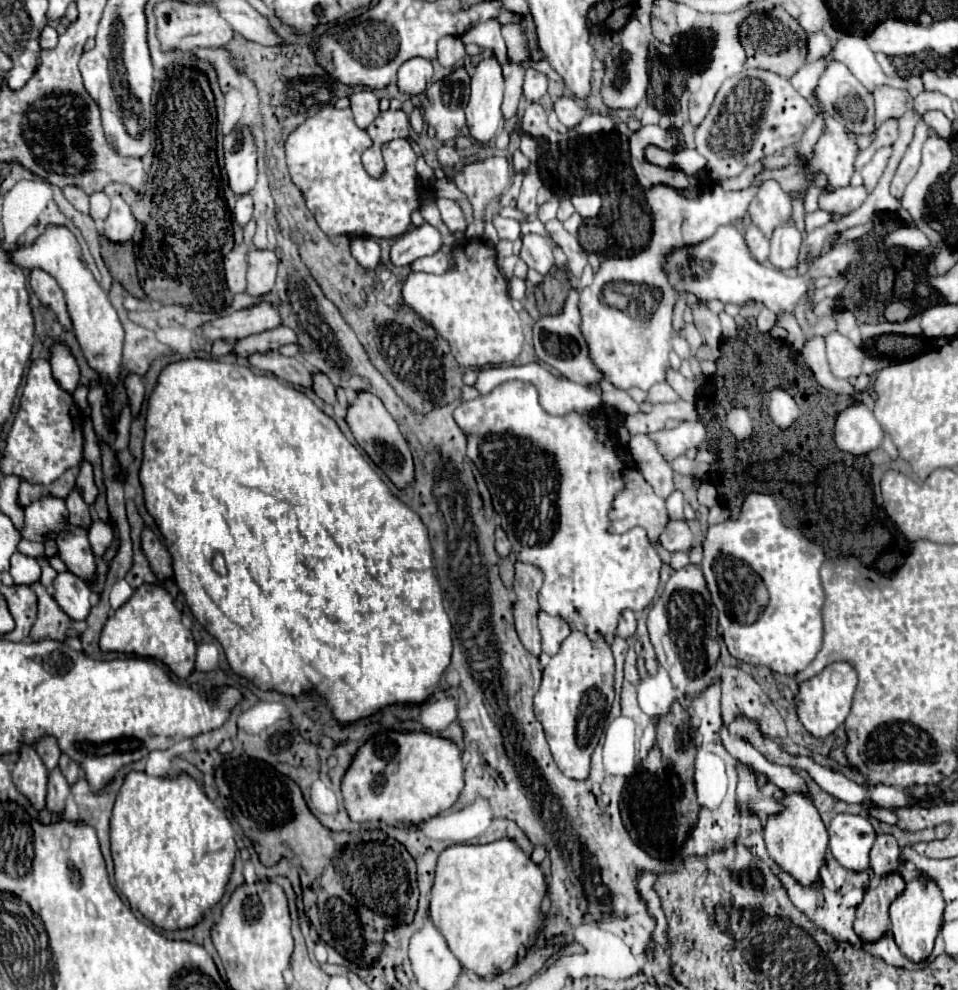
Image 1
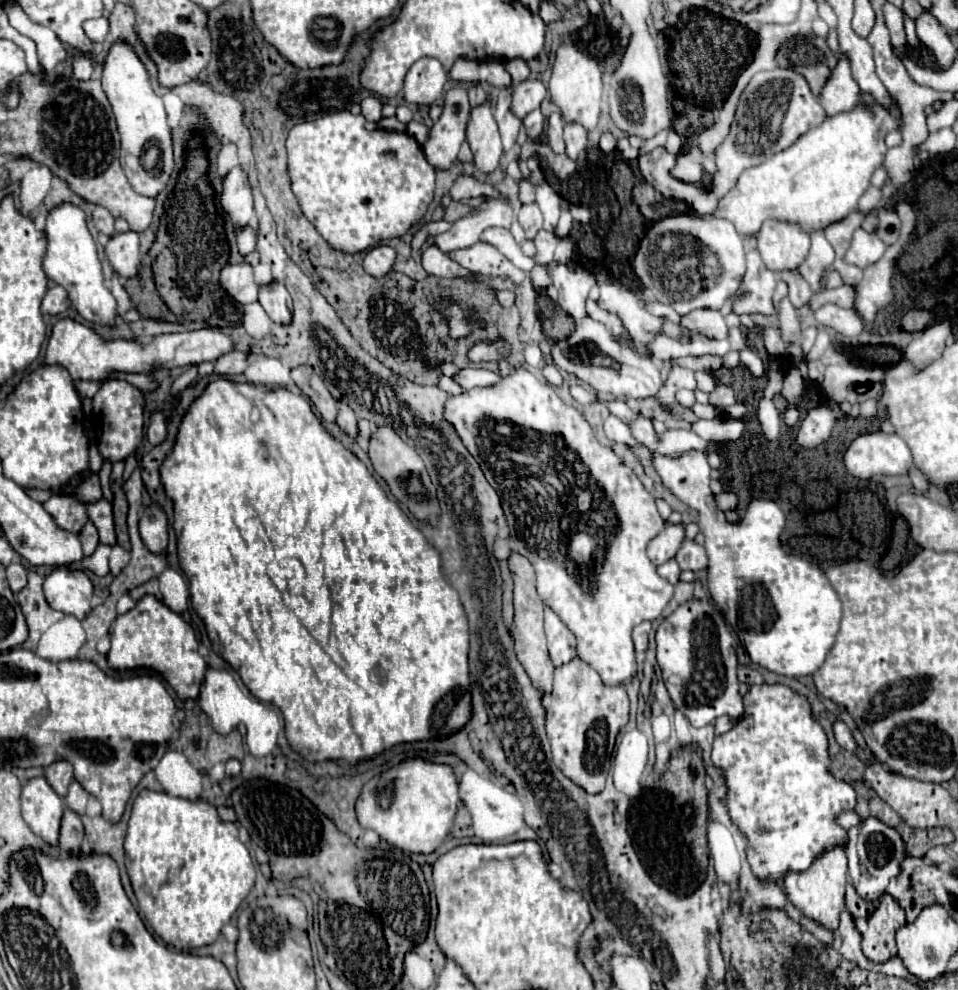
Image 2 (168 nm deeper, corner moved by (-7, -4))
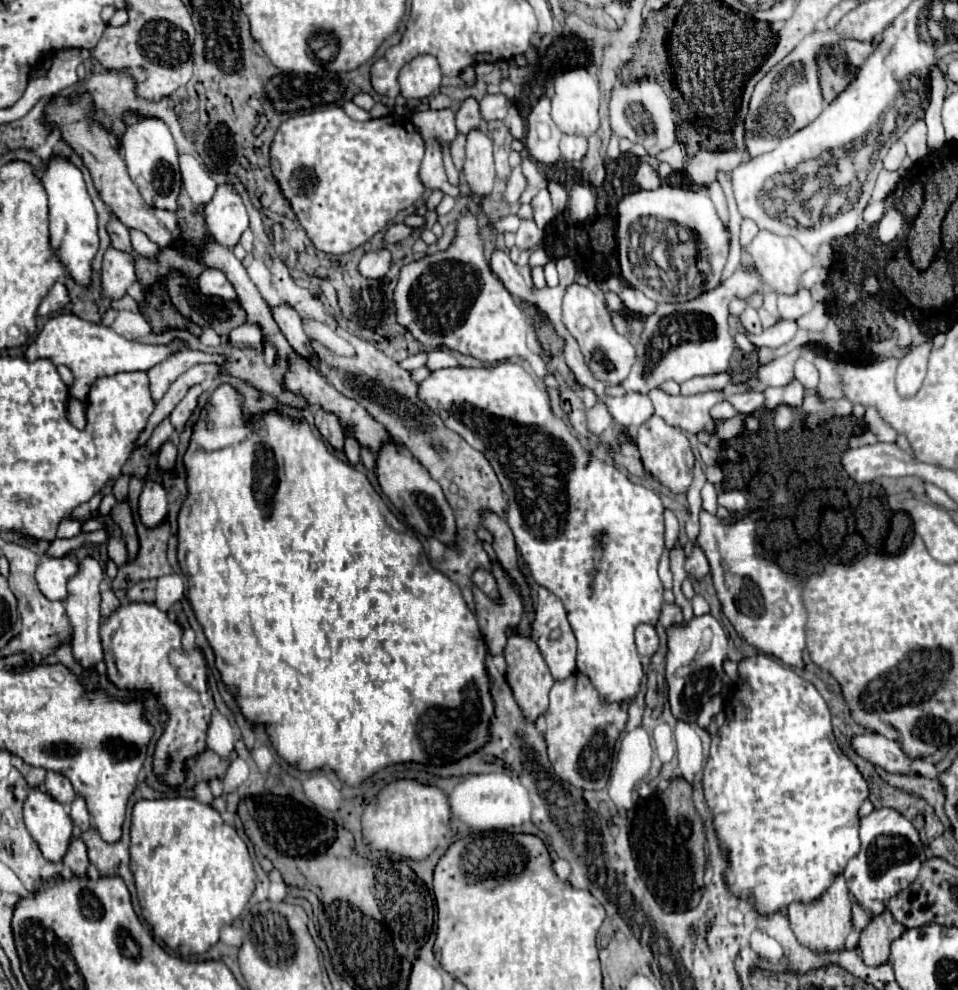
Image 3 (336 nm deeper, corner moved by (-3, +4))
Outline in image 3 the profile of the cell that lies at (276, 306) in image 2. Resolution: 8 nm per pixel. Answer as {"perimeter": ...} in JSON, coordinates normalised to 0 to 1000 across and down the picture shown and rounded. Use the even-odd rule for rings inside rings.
{"perimeter":[[[290,309],[290,311],[284,311],[284,319],[286,319],[292,335],[299,339],[299,343],[307,352],[307,356],[317,360],[322,366],[330,368],[332,362],[328,362],[328,354],[326,354],[324,341],[317,337],[317,331],[315,331],[311,315],[307,311],[303,311],[303,309]]]}

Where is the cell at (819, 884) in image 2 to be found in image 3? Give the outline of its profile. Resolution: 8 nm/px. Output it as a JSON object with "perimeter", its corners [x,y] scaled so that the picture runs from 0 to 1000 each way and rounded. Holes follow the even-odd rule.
{"perimeter":[[[879,885],[871,889],[871,893],[860,901],[860,905],[848,913],[825,913],[823,915],[825,937],[831,943],[833,952],[846,958],[852,964],[875,962],[881,958],[881,949],[889,939],[889,921],[887,921],[887,905]]]}

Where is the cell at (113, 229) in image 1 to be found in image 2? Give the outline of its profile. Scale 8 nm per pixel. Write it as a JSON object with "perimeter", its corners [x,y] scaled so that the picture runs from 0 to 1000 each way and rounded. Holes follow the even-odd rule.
{"perimeter":[[[140,232],[121,234],[111,244],[111,259],[123,279],[138,281],[144,275],[146,253],[144,253],[144,236]]]}

